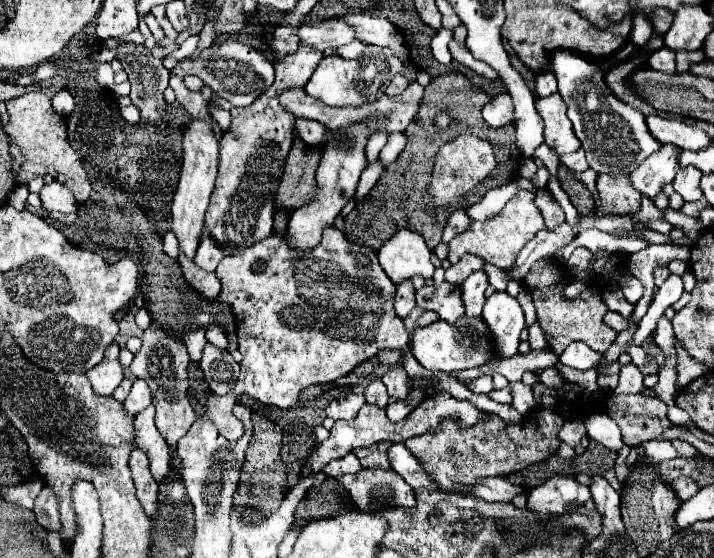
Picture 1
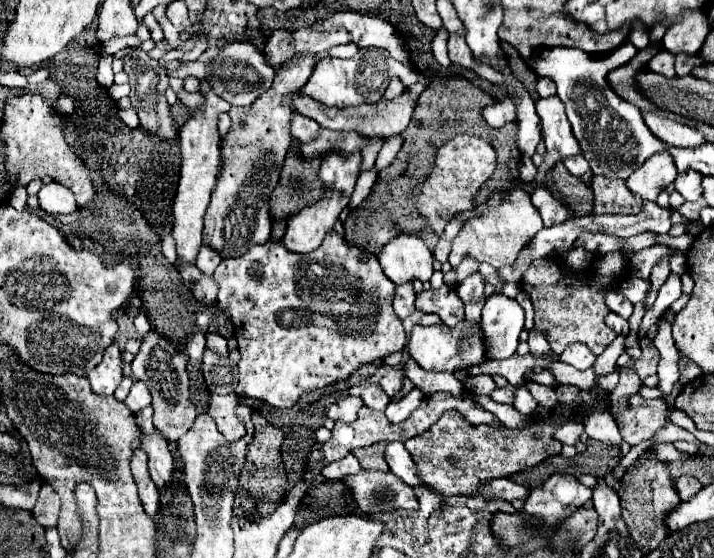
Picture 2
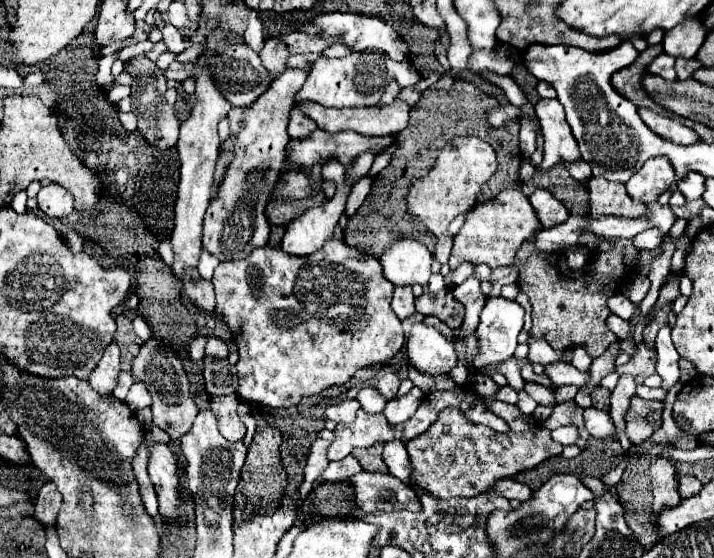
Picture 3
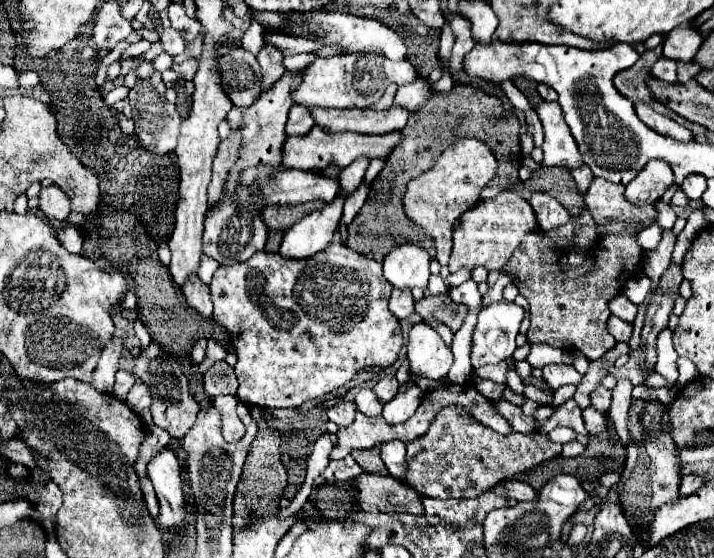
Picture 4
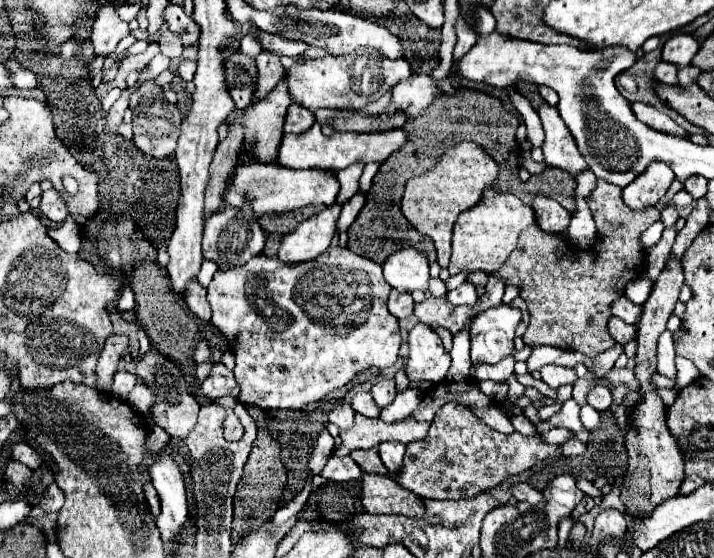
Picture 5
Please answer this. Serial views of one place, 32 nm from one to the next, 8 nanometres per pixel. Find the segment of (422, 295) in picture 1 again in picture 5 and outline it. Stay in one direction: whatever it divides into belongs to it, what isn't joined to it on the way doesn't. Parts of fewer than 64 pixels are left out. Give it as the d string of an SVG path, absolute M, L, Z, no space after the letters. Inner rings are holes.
M428 296L424 302L416 304L414 314L420 318L420 322L428 326L438 324L448 328L452 334L458 334L464 328L466 318L472 316L472 312L454 312L454 308L456 306L450 304L446 296L440 296L440 298Z

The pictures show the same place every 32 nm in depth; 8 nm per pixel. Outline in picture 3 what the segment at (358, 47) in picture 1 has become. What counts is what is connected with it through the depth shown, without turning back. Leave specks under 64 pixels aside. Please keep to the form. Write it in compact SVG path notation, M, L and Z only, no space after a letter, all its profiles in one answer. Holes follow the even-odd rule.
M333 44L324 50L323 55L329 58L342 58L353 53L353 50L343 44Z

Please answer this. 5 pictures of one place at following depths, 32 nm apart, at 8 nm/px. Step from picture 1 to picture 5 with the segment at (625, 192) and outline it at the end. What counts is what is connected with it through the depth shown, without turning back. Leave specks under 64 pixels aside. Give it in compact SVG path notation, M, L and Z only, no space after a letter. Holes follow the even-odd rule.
M600 178L588 196L588 206L598 228L598 244L590 250L574 250L564 244L560 236L546 234L532 224L528 232L522 232L518 246L504 262L504 268L494 272L496 276L506 278L508 284L516 286L520 296L528 302L530 326L522 336L528 346L546 344L596 358L616 344L606 328L612 316L610 304L616 296L624 294L628 280L644 272L644 248L640 244L640 234L660 218L660 210L656 206L646 210L630 208L622 200L622 188ZM568 256L580 256L580 264L572 264Z

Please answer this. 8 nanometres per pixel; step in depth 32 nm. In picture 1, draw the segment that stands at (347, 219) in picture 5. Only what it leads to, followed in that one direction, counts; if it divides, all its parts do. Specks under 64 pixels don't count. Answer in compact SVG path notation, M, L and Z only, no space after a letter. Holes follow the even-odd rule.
M380 160L372 162L372 164L362 172L362 176L360 176L360 184L358 184L358 190L356 190L356 198L358 198L358 200L364 198L384 172L386 172L386 166L384 166Z

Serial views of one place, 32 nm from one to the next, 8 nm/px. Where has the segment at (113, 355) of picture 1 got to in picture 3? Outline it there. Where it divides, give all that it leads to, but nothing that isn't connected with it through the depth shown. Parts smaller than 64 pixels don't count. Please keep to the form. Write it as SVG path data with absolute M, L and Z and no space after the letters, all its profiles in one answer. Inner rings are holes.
M112 342L106 350L98 366L90 374L90 386L98 394L112 394L116 384L118 384L118 374L120 374L120 346Z

